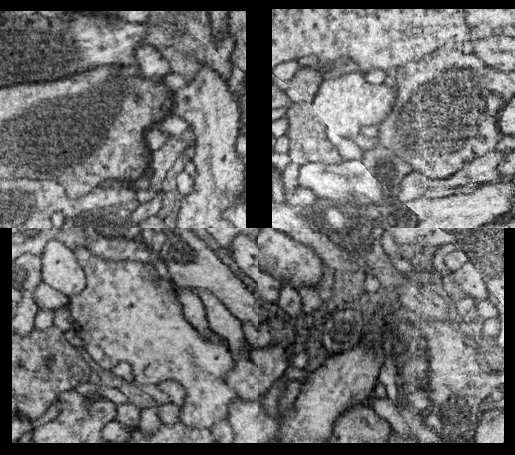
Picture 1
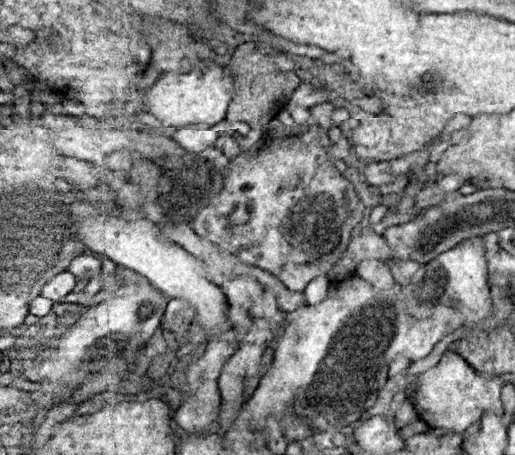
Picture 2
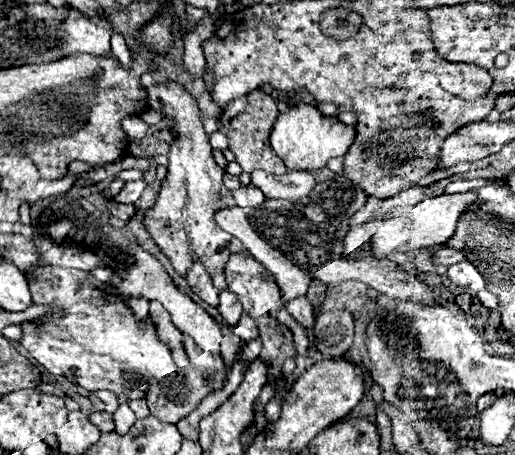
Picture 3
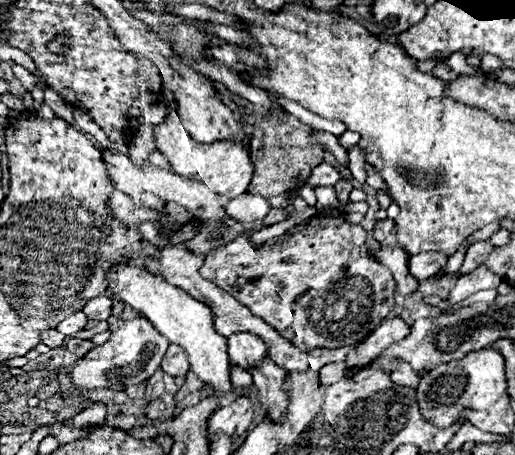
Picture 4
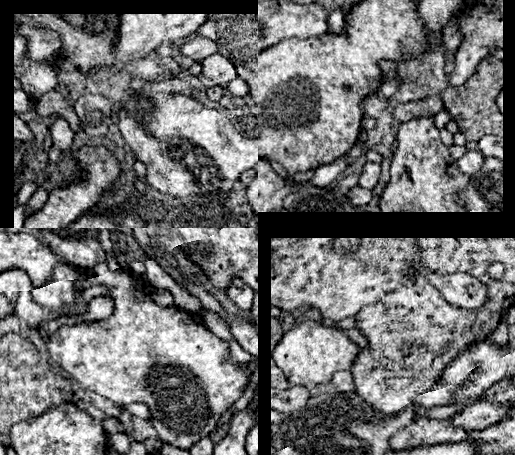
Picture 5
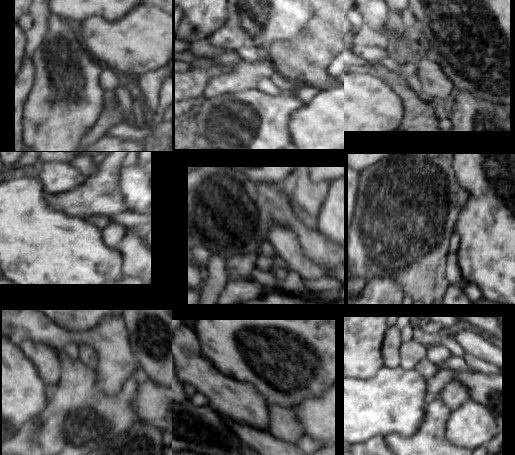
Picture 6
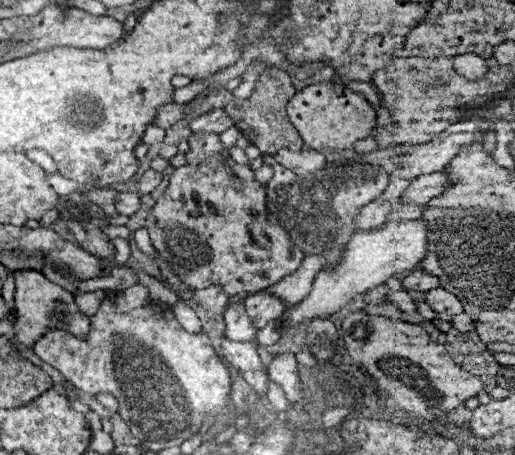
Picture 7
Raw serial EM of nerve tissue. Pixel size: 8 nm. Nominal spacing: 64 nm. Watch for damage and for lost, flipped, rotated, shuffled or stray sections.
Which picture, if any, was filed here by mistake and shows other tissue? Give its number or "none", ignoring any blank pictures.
6

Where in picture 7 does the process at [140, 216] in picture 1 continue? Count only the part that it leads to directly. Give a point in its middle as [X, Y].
[151, 180]

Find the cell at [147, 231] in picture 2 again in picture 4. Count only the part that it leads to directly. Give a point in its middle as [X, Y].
[180, 321]

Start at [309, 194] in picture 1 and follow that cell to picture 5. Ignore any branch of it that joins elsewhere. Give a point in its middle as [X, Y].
[471, 163]

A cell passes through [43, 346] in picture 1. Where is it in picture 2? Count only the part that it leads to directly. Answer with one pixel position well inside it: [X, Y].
[492, 354]

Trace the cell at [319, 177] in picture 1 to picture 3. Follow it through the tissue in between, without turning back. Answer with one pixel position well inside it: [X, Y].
[293, 187]

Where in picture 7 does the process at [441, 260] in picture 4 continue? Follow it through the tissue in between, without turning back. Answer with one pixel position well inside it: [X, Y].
[127, 204]

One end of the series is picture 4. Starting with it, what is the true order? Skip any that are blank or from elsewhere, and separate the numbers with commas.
4, 2, 7, 5, 3, 1

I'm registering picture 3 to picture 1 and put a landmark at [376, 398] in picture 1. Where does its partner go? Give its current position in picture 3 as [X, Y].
[369, 398]

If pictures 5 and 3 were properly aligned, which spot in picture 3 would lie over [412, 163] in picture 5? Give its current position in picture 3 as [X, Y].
[185, 186]

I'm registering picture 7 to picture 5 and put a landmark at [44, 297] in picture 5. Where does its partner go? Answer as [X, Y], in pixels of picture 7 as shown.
[29, 300]

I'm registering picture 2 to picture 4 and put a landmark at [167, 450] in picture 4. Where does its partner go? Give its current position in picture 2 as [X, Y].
[176, 407]

